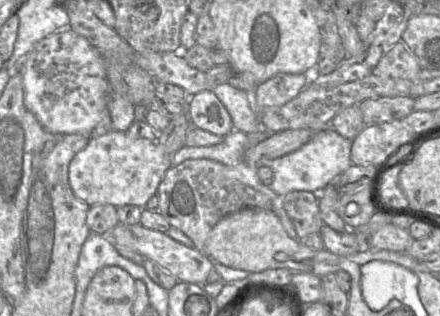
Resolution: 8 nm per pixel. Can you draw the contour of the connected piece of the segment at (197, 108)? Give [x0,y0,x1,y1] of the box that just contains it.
[188,90,233,137]

